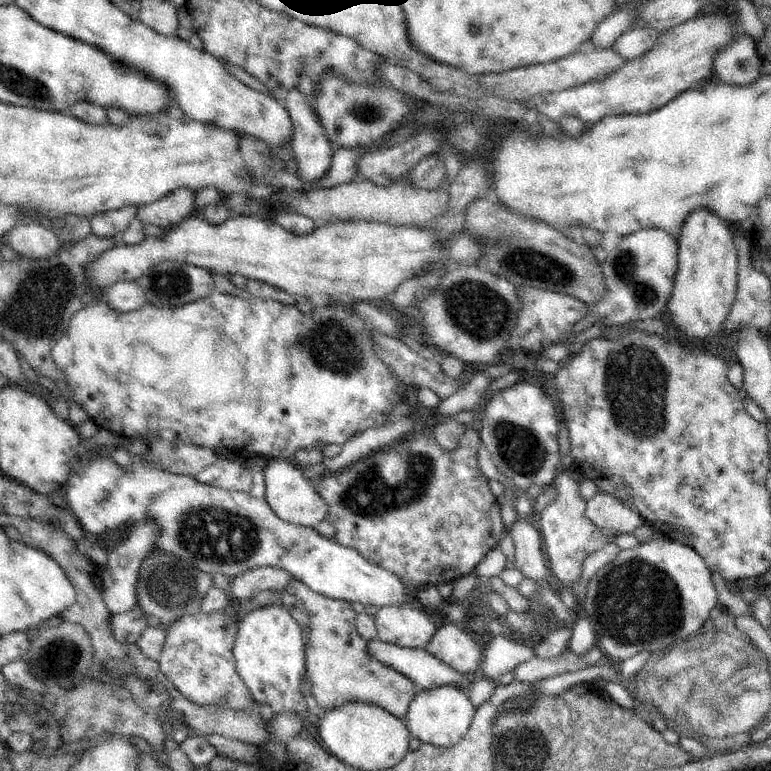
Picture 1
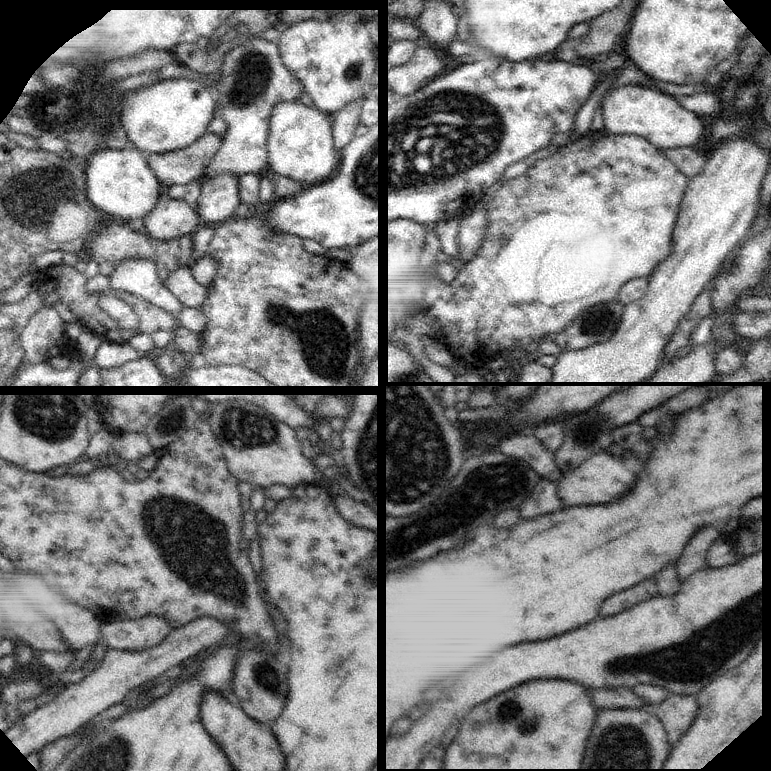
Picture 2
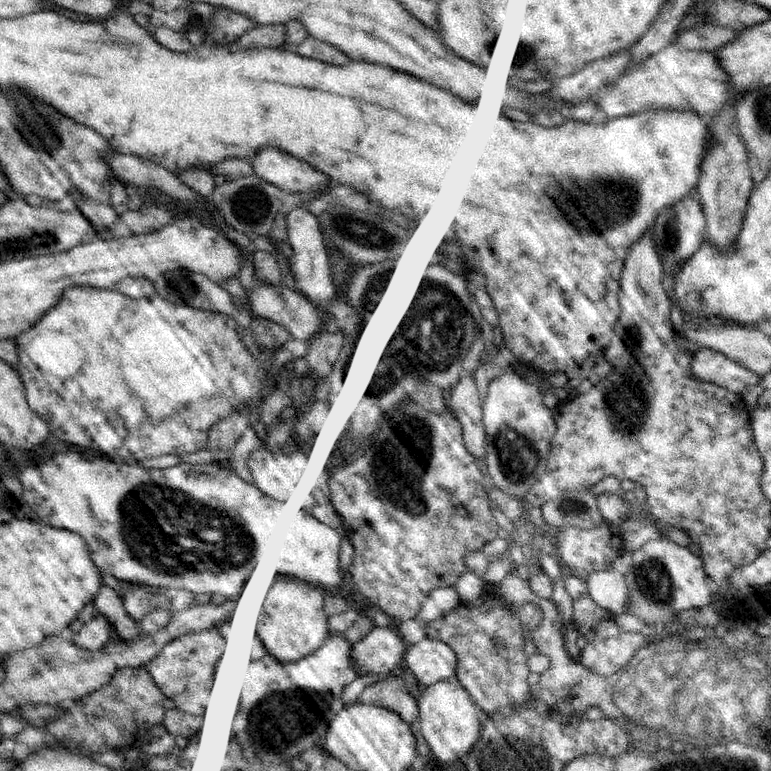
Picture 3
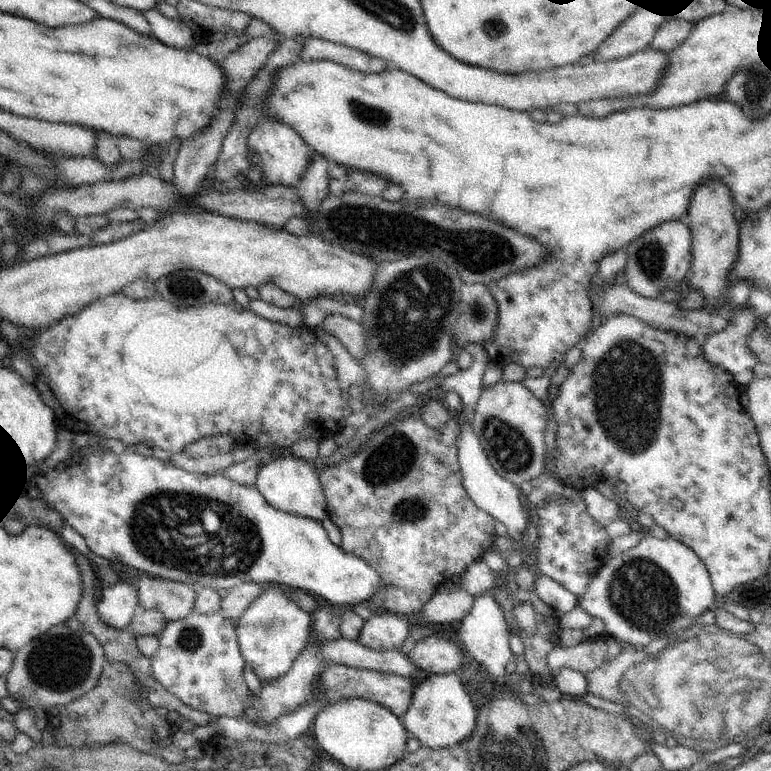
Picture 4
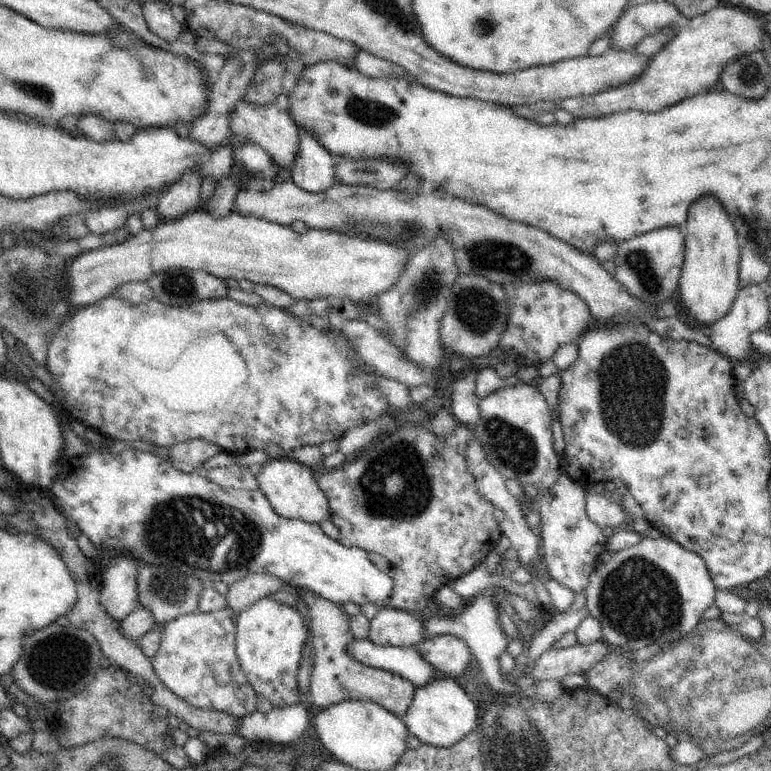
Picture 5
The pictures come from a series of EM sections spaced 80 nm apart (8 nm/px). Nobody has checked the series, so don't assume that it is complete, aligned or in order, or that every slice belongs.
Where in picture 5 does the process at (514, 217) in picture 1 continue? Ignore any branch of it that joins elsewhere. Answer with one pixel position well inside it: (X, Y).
(504, 252)

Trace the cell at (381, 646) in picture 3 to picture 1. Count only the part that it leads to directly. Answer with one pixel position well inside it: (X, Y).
(407, 627)

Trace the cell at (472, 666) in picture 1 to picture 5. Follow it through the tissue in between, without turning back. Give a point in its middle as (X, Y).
(449, 655)

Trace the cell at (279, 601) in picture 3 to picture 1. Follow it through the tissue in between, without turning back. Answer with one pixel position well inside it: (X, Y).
(270, 650)

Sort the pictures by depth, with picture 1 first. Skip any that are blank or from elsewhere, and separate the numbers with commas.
1, 5, 4, 2, 3

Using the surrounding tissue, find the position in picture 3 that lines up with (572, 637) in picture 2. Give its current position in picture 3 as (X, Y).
(394, 59)

